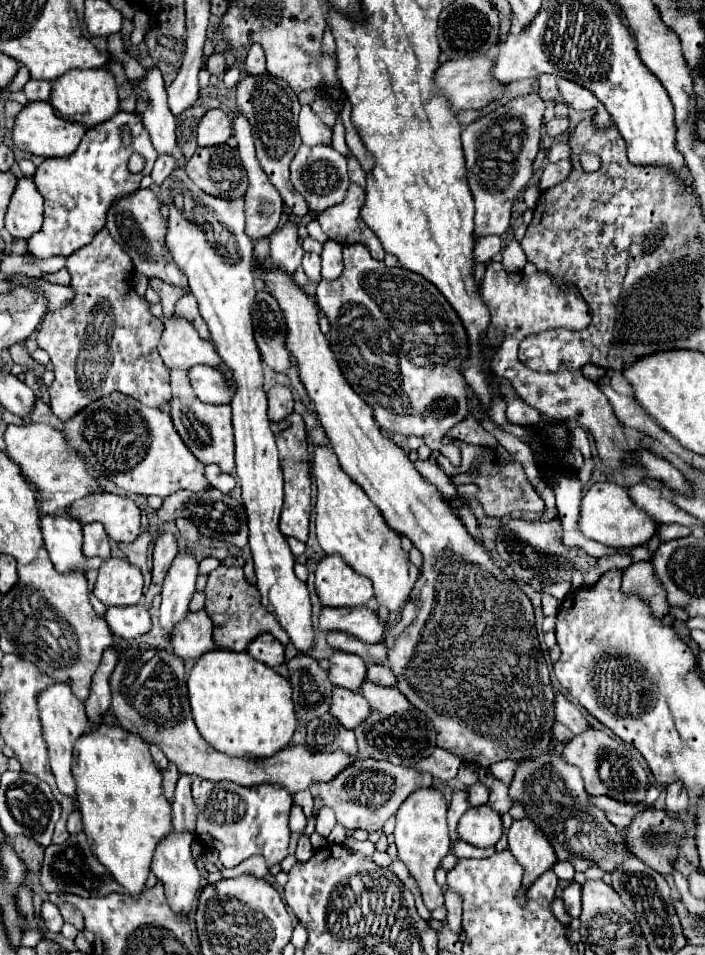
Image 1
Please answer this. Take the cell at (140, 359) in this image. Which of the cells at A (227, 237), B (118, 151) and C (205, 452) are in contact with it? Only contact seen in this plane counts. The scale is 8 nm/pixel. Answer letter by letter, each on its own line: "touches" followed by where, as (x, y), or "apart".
A: apart
B: touches (86, 244)
C: touches (169, 385)

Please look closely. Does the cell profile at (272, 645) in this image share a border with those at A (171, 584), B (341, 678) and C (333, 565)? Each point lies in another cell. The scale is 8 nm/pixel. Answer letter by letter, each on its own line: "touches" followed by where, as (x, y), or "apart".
A: apart
B: apart
C: apart

